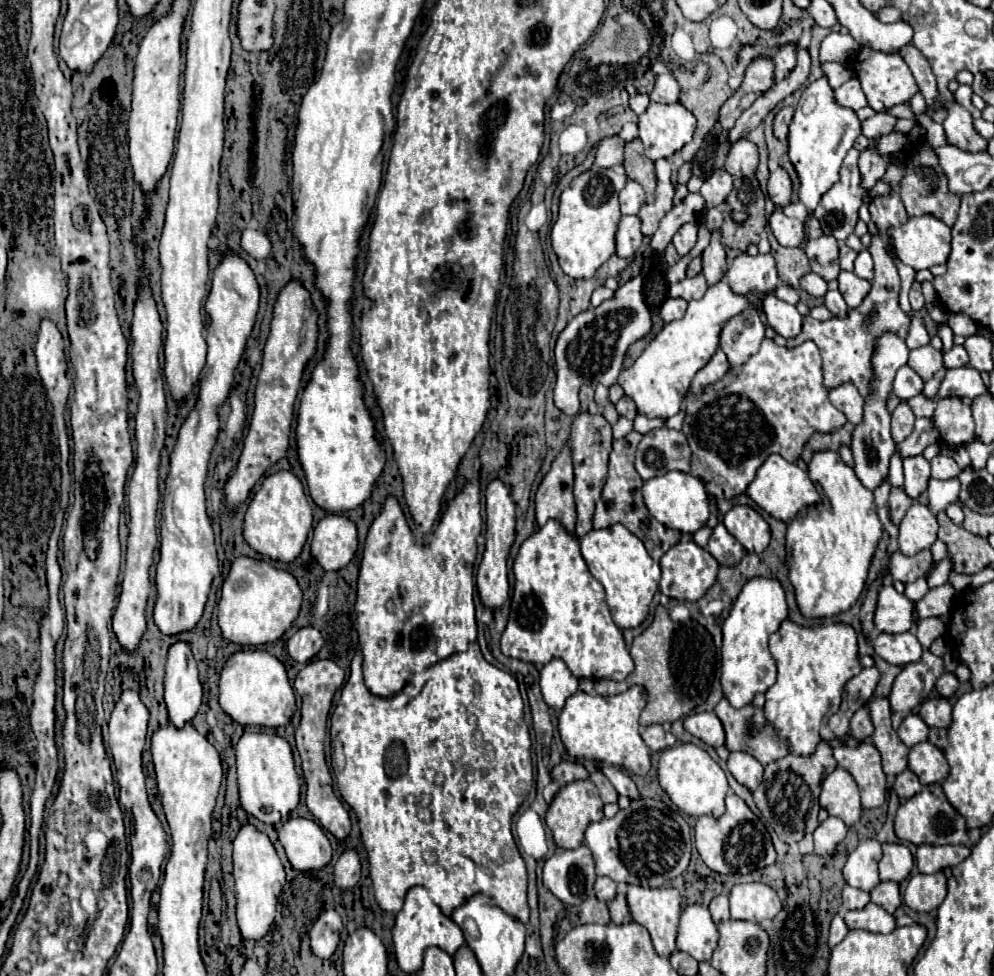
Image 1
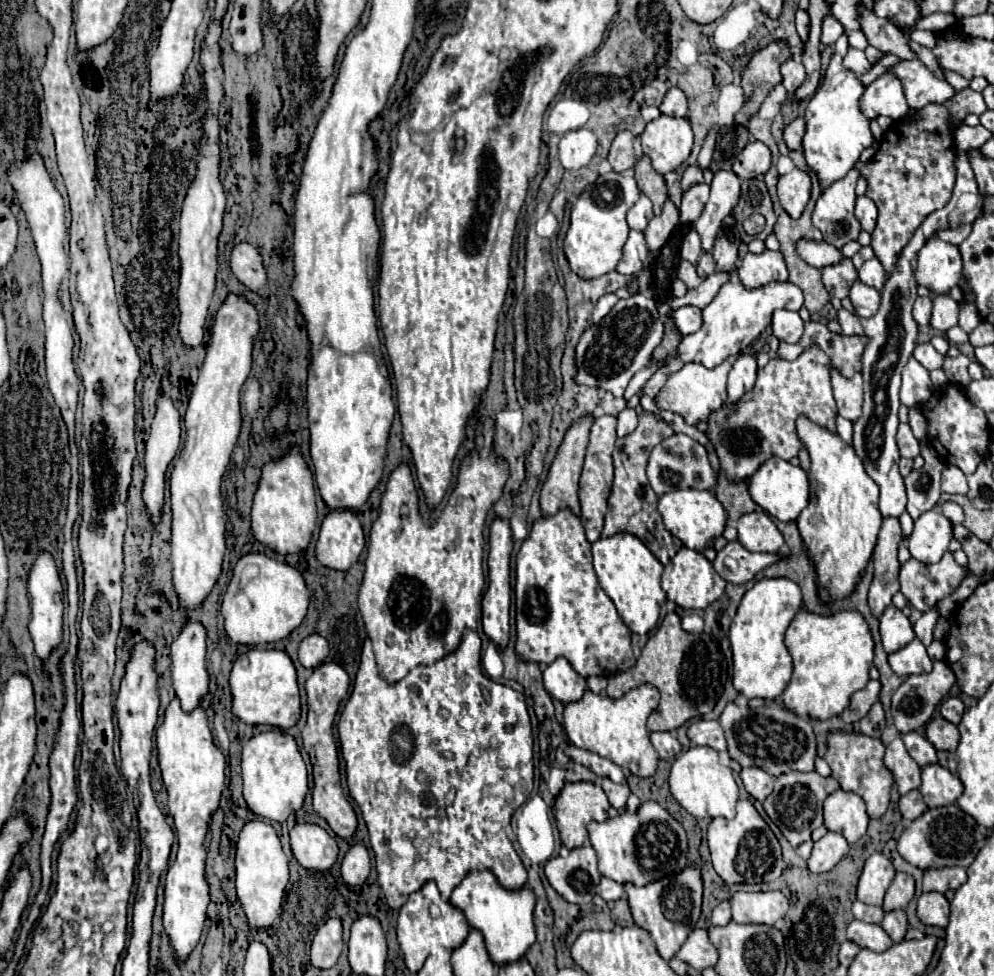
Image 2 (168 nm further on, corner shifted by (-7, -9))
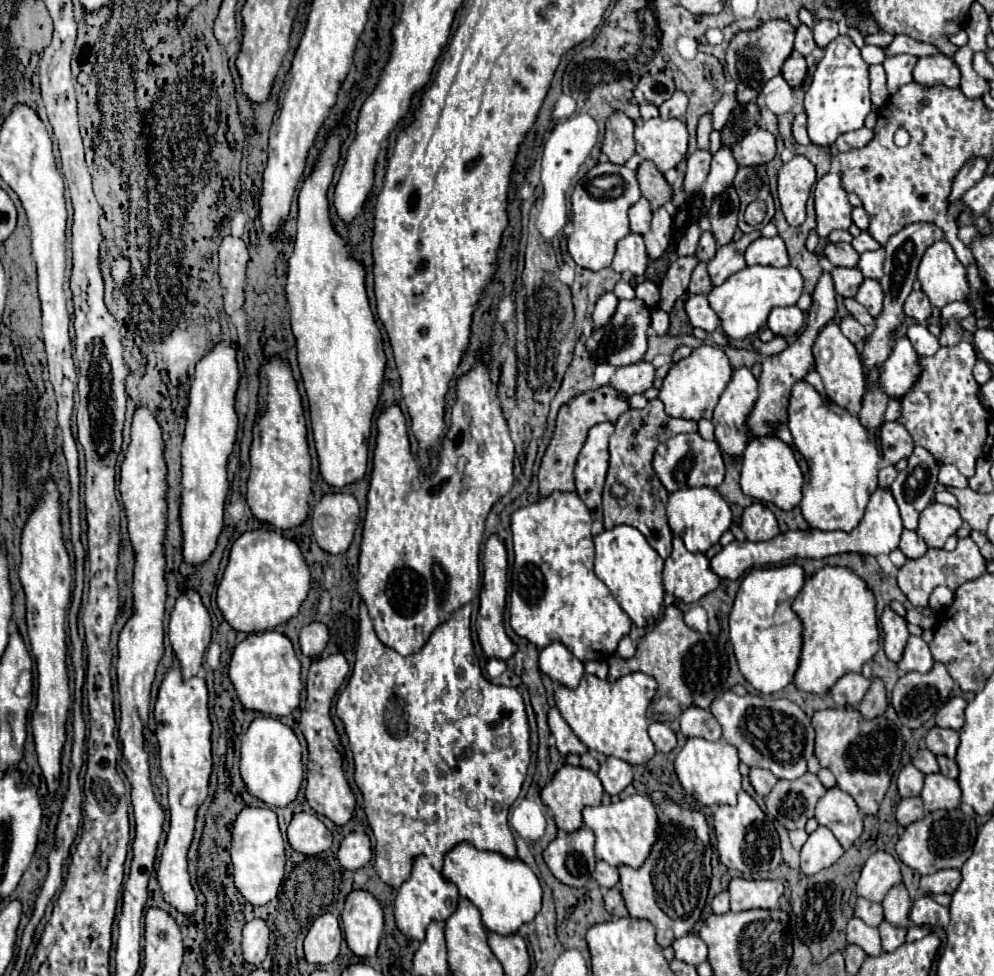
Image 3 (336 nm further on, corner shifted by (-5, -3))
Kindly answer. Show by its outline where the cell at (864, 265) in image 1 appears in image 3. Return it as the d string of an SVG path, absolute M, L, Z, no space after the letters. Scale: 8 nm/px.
M873 250L873 252L863 252L859 256L859 268L865 278L875 278L881 280L883 276L883 260L885 260L885 250Z

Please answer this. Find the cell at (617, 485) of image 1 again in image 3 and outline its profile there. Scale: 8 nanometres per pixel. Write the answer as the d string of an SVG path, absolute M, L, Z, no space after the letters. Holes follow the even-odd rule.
M655 398L649 400L649 404L643 410L627 410L625 414L621 414L619 420L615 422L615 432L609 439L609 472L603 488L604 528L609 530L619 524L635 526L647 538L647 542L663 556L663 559L669 556L671 538L673 538L673 532L665 516L665 504L669 494L665 492L663 484L657 480L657 474L651 468L651 458L659 442L681 432L697 432L697 422L667 416L661 400ZM613 484L621 484L625 488L625 496L617 498L611 492Z

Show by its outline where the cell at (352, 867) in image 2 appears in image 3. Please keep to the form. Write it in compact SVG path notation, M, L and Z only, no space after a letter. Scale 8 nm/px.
M351 832L343 838L337 858L345 870L359 870L371 860L371 842L365 832Z

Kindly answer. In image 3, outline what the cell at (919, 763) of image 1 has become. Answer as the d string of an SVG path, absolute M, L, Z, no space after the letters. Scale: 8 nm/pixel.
M933 772L925 776L925 786L921 790L921 800L927 812L933 810L951 810L959 806L961 798L961 788L959 782L953 778L943 776L941 772Z

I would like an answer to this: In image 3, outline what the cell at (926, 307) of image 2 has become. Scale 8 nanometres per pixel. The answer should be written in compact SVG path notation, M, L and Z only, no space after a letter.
M911 292L907 302L905 302L905 314L909 318L915 318L917 322L925 322L931 318L931 302L923 292Z

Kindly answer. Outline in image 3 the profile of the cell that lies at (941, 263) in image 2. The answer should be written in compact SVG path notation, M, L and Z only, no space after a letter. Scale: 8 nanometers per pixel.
M937 240L925 250L917 280L921 282L931 306L937 308L943 308L953 300L965 300L969 294L965 268L947 240Z

